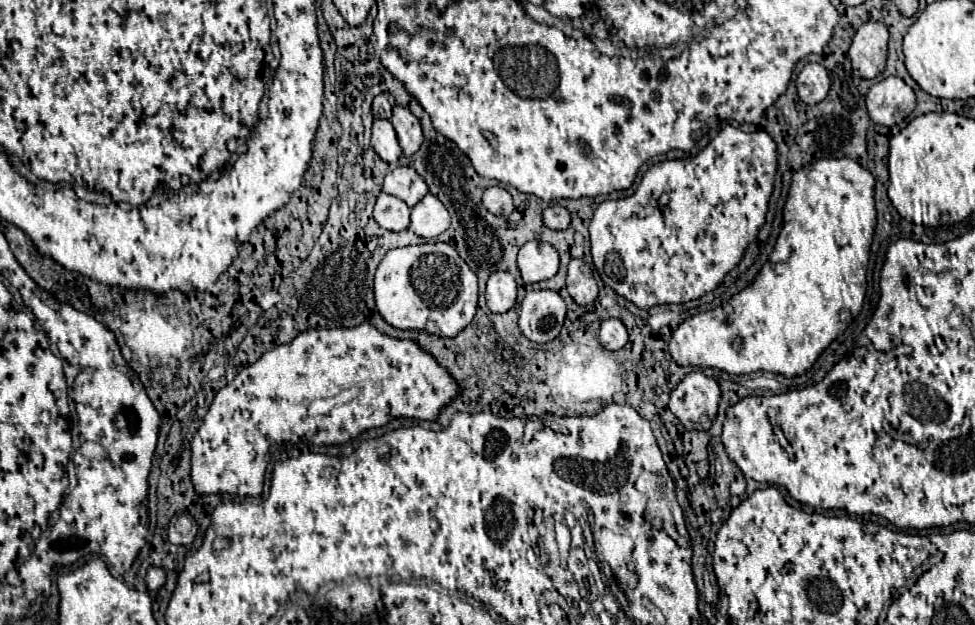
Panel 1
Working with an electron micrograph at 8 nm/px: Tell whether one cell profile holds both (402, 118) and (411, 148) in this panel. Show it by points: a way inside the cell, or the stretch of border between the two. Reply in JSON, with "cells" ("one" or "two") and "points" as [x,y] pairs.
{"cells":"one","points":[[408,146]]}

